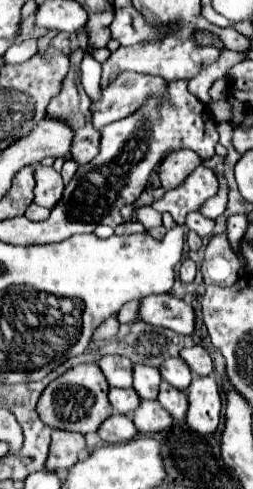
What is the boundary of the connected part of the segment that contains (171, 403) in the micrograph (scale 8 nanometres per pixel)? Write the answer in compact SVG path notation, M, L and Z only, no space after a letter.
M161 381L159 403L173 415L175 421L183 421L185 419L185 413L187 413L187 395L185 395L185 391L175 389L167 381Z

